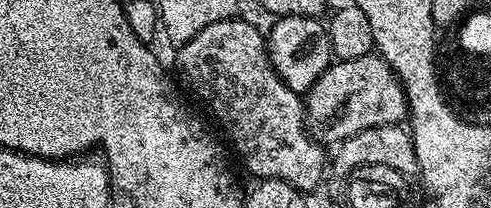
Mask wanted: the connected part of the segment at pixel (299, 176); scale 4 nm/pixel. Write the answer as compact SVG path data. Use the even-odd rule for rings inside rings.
M229 19L226 21L219 21L218 23L210 23L210 27L202 27L202 31L198 31L198 35L191 37L185 45L179 46L176 61L180 64L180 73L186 80L192 84L192 89L201 97L202 100L208 104L208 109L214 116L220 120L222 128L228 132L228 137L232 140L234 148L240 152L240 157L244 160L244 165L253 173L253 178L263 179L266 177L273 177L274 179L282 179L291 183L295 189L301 191L309 191L308 189L321 188L322 182L326 177L326 157L324 161L324 153L326 153L325 146L321 145L319 141L313 141L308 135L307 129L304 127L304 102L301 94L290 91L290 87L286 87L286 83L276 74L274 67L268 58L268 46L266 44L266 37L263 32L259 33L254 26L248 21L240 21L241 19Z

